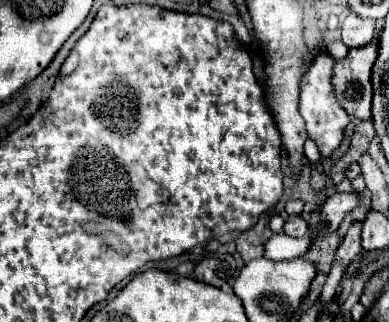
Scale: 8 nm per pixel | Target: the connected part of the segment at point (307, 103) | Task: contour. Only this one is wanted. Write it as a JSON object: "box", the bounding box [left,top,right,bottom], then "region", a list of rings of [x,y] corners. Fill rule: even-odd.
{"box":[299,55,351,155],"region":[[[319,55],[304,74],[300,85],[299,112],[306,122],[308,136],[316,143],[320,155],[331,155],[339,147],[343,131],[351,121],[349,115],[343,111],[343,107],[337,103],[331,87],[333,65],[335,61],[331,59],[331,55]]]}

